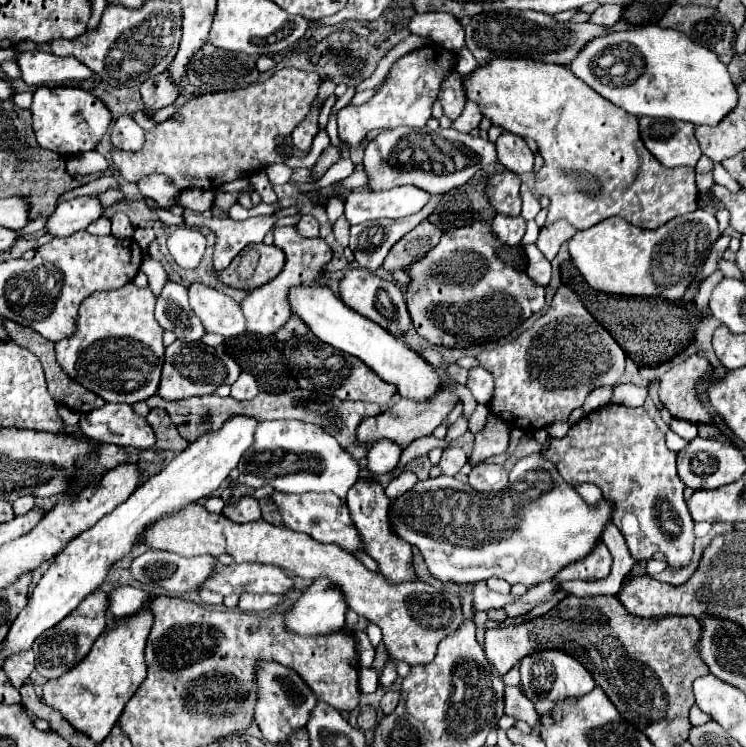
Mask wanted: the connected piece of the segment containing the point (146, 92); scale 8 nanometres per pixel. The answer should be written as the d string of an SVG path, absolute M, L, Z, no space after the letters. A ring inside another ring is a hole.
M165 70L159 76L151 76L141 84L141 96L145 102L145 114L151 114L159 108L165 108L175 102L175 98L181 94L181 88L175 86L171 80L171 72Z

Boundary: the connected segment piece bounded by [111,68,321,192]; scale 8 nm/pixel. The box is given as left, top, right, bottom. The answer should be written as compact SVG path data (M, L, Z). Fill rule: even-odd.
M281 68L273 72L271 78L267 78L265 82L255 82L247 88L215 92L215 94L193 98L187 104L179 106L175 116L171 116L165 122L159 122L153 130L145 132L145 144L141 150L127 152L127 150L113 148L111 160L127 182L137 184L141 178L147 178L151 174L163 174L175 184L179 192L217 190L225 182L233 182L241 176L247 178L271 164L281 164L293 156L289 136L295 124L299 124L299 120L307 116L307 108L311 106L311 100L315 100L319 84L321 84L321 76L317 72Z

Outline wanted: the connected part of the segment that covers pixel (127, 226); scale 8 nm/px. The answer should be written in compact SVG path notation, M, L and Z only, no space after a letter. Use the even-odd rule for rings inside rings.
M117 212L111 219L111 234L117 238L132 238L134 227L128 216L123 212Z

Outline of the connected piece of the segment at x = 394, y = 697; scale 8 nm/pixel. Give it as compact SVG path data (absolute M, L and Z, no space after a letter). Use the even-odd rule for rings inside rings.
M389 690L389 692L381 698L381 710L383 710L385 714L391 714L391 712L397 708L397 700L399 700L399 692Z

